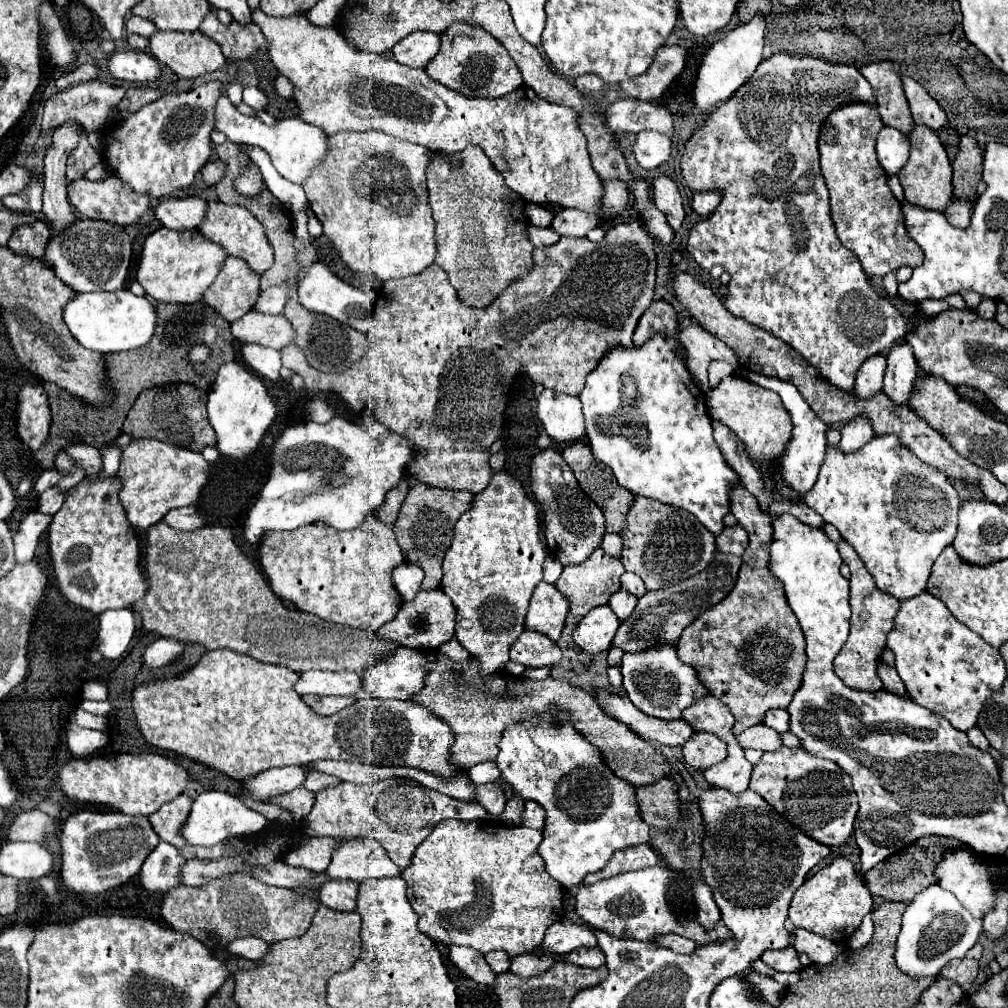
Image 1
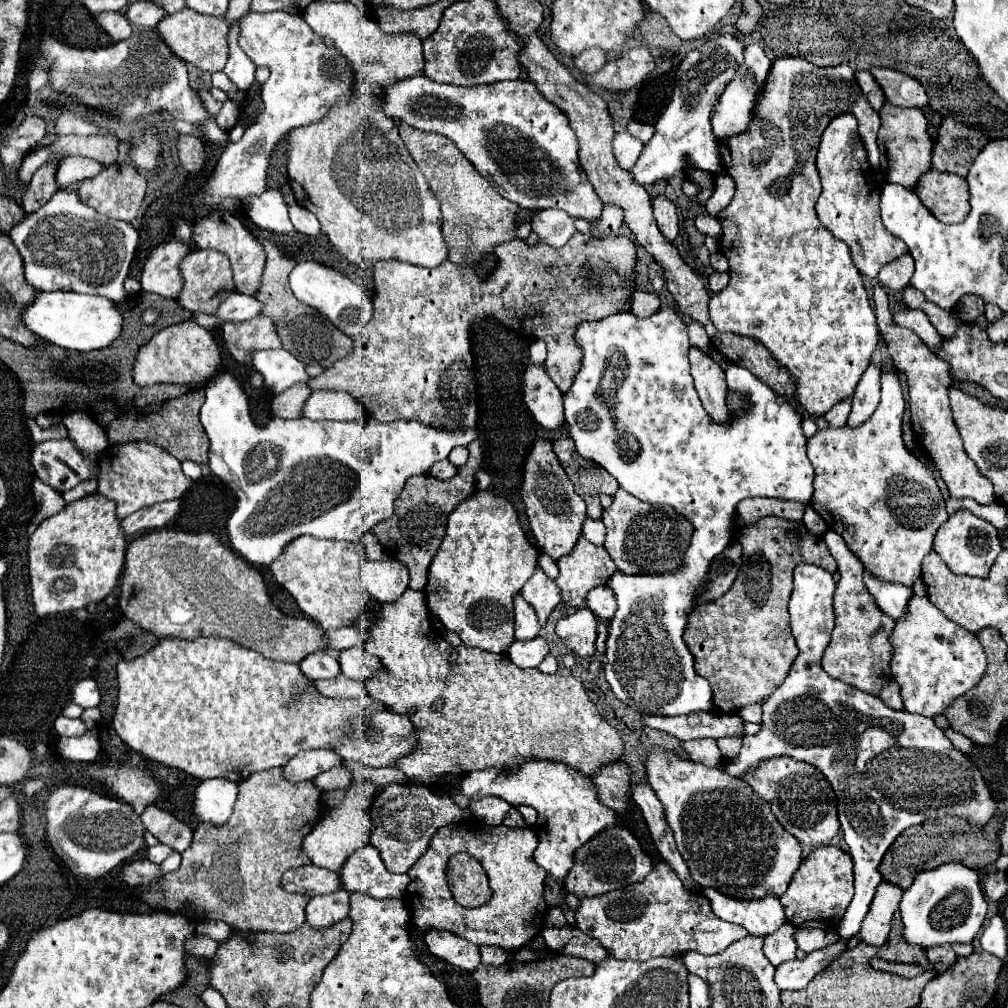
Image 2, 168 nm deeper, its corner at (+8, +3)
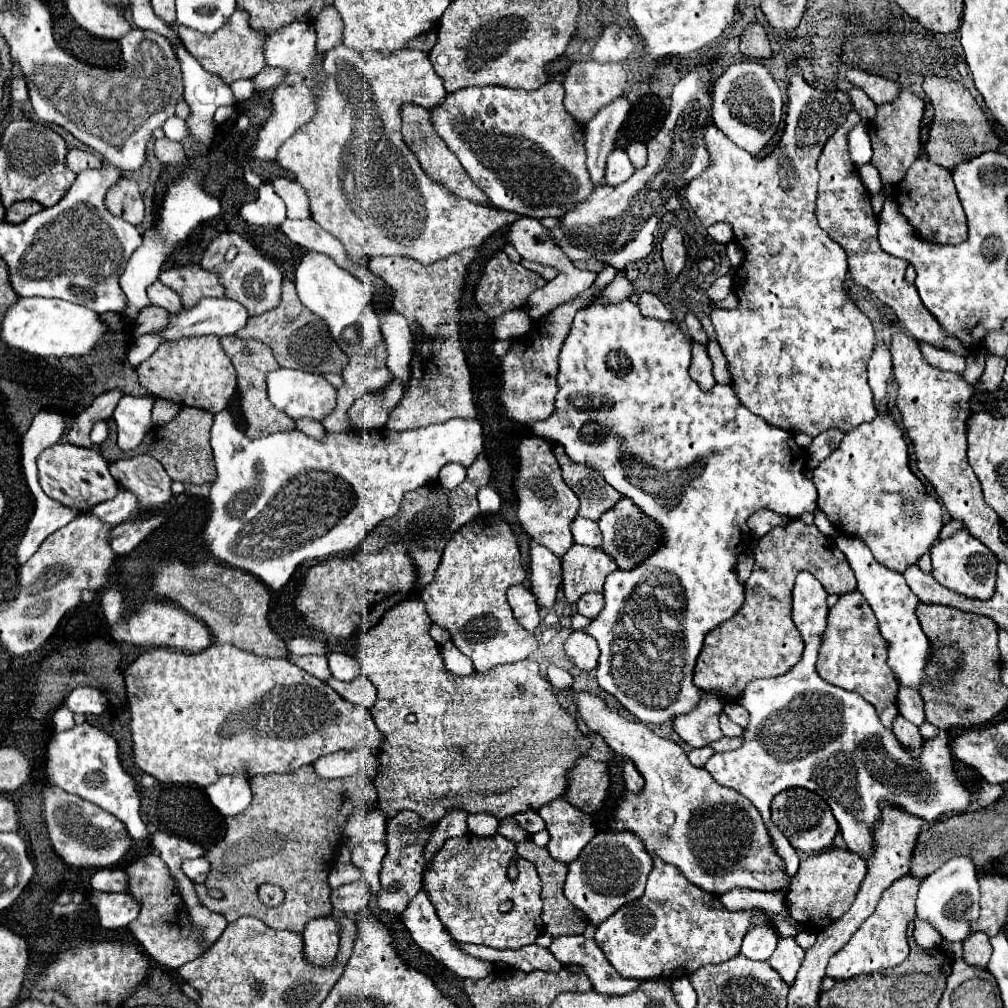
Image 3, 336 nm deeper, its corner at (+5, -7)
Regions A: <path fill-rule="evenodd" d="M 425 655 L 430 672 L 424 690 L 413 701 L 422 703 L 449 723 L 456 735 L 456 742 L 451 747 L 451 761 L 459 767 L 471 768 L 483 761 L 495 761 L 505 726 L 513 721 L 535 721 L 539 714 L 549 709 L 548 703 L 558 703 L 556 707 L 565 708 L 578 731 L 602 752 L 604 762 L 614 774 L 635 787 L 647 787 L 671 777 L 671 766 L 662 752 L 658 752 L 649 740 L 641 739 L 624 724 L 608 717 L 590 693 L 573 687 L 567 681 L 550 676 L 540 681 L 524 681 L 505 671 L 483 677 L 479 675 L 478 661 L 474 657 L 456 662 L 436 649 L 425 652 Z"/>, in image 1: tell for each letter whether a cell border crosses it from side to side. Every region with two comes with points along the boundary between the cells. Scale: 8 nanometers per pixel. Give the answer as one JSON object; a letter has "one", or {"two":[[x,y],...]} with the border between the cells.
{"A":"one"}

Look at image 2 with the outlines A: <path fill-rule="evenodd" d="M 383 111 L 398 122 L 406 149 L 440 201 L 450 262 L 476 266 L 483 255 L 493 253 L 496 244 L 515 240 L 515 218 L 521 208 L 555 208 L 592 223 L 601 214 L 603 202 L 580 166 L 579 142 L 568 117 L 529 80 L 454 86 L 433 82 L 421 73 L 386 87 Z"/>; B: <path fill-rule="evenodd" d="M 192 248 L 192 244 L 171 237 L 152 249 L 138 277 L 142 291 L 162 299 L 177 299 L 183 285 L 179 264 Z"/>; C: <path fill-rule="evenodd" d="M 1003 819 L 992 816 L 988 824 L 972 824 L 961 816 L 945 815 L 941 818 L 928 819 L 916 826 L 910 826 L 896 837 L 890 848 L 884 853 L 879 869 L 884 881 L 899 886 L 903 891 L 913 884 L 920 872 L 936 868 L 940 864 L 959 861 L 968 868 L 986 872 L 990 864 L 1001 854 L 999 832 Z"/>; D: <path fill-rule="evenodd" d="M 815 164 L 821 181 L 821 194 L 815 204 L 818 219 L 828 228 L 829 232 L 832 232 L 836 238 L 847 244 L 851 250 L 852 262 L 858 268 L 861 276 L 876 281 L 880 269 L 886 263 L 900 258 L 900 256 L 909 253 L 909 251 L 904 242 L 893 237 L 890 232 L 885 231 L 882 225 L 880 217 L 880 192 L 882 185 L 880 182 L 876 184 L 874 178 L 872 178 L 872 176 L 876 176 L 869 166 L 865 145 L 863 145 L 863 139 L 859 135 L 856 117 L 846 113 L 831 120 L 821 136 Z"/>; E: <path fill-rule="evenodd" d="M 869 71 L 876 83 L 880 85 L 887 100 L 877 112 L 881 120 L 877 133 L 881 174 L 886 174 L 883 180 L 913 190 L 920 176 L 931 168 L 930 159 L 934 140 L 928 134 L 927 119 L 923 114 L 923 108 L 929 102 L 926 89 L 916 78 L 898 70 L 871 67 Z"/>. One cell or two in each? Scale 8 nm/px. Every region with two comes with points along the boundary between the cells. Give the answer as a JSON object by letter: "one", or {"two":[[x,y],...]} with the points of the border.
{"A":{"two":[[398,122],[401,120],[413,127],[445,135],[500,195],[514,202],[519,208]]},"B":"one","C":"one","D":"one","E":{"two":[[887,102],[890,101],[898,106],[911,106],[922,109]]}}

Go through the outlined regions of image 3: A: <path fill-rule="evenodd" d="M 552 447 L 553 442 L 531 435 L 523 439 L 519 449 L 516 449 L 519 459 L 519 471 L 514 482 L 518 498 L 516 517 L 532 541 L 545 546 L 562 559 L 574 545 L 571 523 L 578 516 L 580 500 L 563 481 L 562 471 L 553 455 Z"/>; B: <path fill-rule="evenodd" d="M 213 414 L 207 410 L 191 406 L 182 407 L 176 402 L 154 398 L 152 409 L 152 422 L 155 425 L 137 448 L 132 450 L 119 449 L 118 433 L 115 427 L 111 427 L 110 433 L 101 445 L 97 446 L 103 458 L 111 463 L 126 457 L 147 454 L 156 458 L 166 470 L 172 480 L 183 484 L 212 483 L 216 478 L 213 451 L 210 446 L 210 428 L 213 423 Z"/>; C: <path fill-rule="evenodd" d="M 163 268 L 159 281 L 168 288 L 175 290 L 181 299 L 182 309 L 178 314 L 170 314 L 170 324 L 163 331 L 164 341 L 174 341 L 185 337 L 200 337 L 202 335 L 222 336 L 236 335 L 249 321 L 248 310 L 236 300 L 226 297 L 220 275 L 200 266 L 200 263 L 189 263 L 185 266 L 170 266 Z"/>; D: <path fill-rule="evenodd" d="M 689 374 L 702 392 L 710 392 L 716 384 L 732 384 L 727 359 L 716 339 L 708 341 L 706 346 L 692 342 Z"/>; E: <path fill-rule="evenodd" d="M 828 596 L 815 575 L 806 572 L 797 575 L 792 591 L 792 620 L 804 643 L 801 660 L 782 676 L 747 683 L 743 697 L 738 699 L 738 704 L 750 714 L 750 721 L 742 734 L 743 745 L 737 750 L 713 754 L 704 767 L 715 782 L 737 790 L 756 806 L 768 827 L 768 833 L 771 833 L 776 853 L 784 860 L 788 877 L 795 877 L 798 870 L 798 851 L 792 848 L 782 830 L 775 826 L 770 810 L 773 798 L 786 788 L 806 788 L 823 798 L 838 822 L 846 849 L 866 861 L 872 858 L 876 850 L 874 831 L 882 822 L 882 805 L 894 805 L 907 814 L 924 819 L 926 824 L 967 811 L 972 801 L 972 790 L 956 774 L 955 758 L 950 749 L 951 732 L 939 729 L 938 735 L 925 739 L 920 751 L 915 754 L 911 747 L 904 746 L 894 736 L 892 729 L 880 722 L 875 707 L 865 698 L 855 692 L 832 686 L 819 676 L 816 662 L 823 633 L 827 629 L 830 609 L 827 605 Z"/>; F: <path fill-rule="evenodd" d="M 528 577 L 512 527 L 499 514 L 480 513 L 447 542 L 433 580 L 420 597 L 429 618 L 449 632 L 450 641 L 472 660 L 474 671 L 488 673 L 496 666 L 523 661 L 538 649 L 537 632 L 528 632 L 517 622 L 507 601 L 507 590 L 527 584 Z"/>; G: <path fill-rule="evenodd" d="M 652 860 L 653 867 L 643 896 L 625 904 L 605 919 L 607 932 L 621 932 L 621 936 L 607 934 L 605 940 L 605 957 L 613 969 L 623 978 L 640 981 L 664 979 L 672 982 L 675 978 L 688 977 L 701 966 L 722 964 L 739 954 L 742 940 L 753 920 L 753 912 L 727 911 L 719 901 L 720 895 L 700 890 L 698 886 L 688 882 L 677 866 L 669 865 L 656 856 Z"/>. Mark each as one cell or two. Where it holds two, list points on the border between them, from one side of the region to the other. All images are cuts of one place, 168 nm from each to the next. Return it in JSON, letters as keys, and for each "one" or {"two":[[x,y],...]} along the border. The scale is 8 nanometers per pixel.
{"A":"one","B":{"two":[[181,406],[172,419],[155,426]]},"C":{"two":[[225,297],[203,297],[190,308],[182,309]]},"D":{"two":[[706,346],[706,352],[711,363],[711,373],[717,383]]},"E":"one","F":"one","G":"one"}

